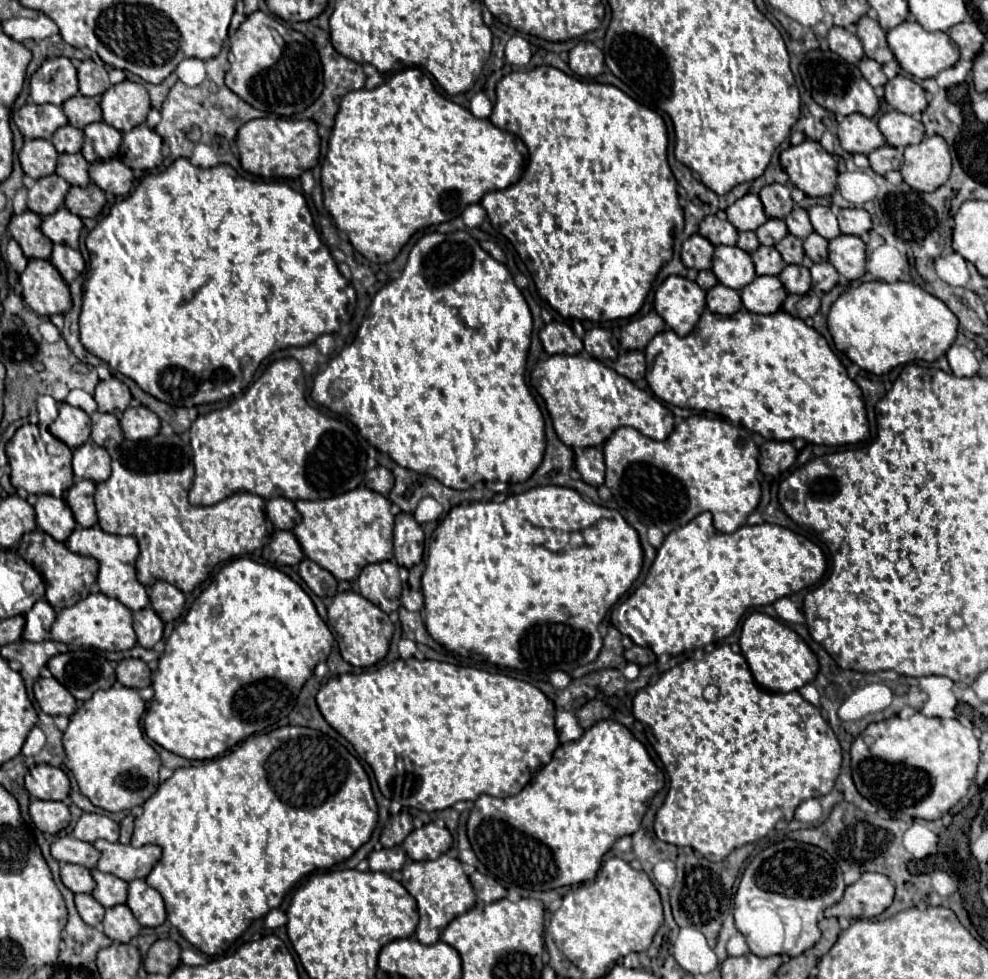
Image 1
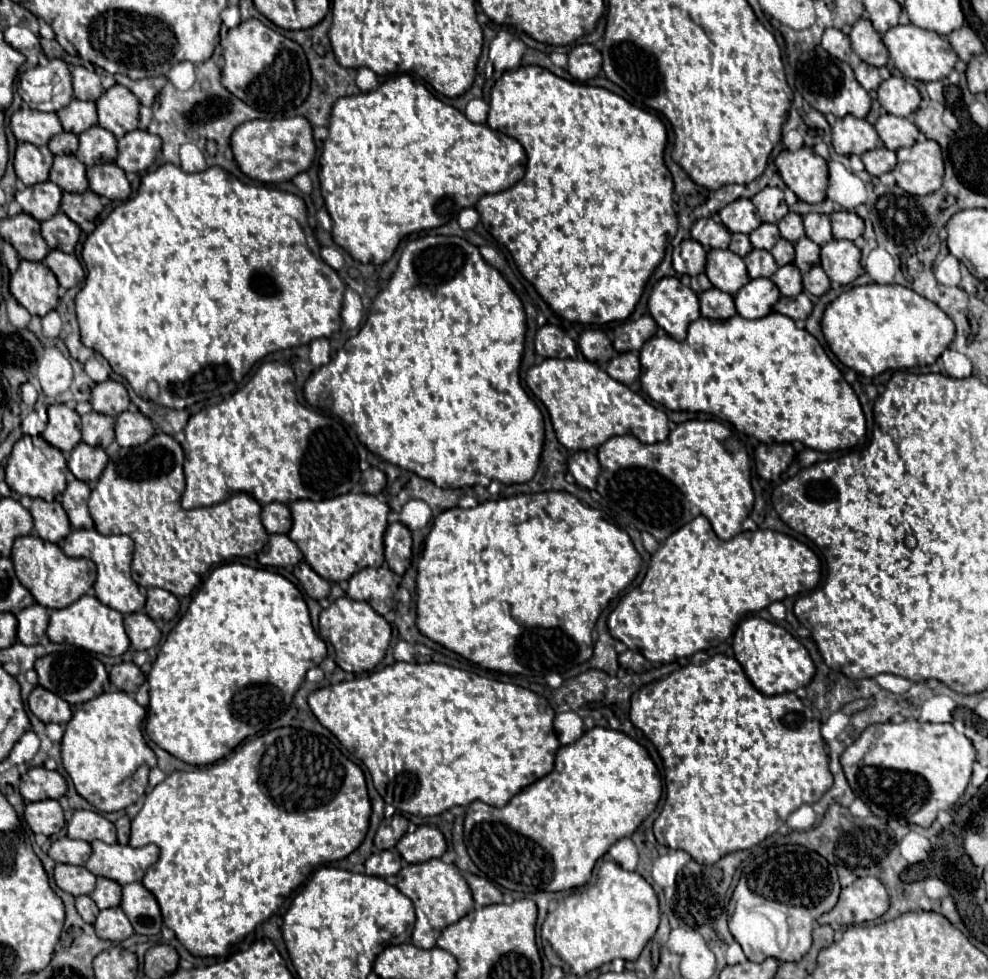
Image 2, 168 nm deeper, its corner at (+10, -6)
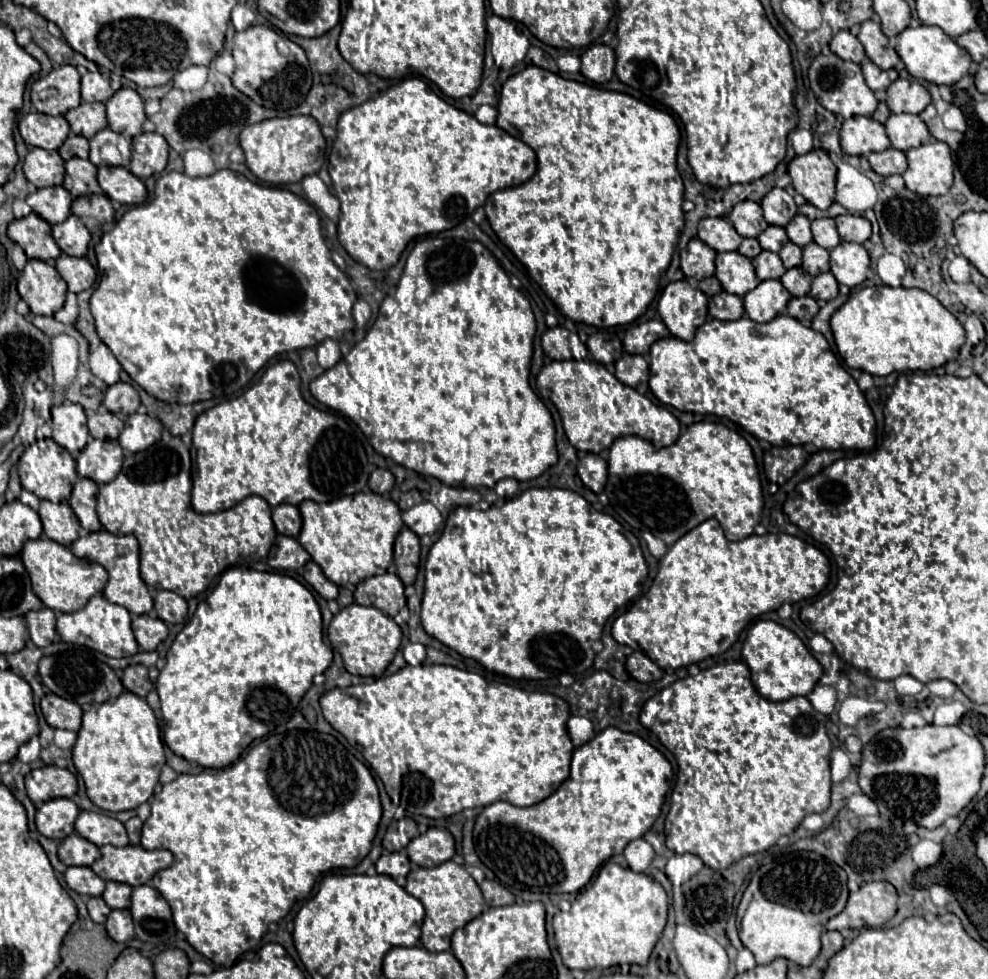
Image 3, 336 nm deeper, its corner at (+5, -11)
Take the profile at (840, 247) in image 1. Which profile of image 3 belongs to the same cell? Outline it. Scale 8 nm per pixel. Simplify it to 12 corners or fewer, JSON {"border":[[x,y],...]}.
{"border":[[855,242],[831,250],[831,274],[859,286],[869,274],[867,250]]}

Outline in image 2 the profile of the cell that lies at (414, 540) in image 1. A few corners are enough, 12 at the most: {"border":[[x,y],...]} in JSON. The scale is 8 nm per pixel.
{"border":[[402,523],[384,535],[388,567],[404,575],[412,557],[412,535]]}

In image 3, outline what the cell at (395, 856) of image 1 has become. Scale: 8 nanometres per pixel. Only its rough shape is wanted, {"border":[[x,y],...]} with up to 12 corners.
{"border":[[385,852],[375,864],[379,874],[399,878],[411,870],[407,854]]}

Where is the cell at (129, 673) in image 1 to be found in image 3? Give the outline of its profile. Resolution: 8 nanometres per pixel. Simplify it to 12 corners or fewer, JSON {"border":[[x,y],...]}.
{"border":[[127,666],[121,678],[125,690],[145,698],[153,690],[147,668]]}

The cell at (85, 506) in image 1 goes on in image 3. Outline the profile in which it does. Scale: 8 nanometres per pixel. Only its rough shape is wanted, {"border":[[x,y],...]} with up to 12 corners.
{"border":[[81,478],[69,506],[89,532],[101,530],[95,512],[97,484]]}

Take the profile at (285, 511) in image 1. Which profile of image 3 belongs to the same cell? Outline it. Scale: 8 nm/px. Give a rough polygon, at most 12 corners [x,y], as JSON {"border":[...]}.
{"border":[[297,506],[273,508],[273,524],[279,534],[297,538],[301,514]]}

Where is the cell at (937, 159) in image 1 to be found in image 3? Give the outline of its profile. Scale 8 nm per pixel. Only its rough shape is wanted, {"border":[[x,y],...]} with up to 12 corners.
{"border":[[949,146],[907,150],[905,186],[919,196],[947,194],[953,184]]}

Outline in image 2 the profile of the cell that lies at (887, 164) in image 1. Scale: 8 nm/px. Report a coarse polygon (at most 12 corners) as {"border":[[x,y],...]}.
{"border":[[880,145],[862,155],[870,175],[896,167],[896,153]]}

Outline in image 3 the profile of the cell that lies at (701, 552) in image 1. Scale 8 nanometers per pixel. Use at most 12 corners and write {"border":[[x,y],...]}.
{"border":[[789,534],[679,538],[612,626],[659,668],[723,654],[817,596],[827,556]]}

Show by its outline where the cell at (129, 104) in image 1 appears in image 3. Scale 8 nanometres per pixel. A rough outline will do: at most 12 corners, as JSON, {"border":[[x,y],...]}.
{"border":[[121,88],[107,100],[113,132],[141,134],[143,100],[133,88]]}

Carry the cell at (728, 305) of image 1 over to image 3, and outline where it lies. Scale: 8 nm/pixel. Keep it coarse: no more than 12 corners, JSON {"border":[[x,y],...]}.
{"border":[[723,290],[709,298],[709,316],[739,320],[743,300]]}

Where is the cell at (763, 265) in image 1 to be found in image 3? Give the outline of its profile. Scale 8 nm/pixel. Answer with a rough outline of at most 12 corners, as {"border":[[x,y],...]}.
{"border":[[761,252],[753,260],[759,280],[781,278],[779,254]]}

